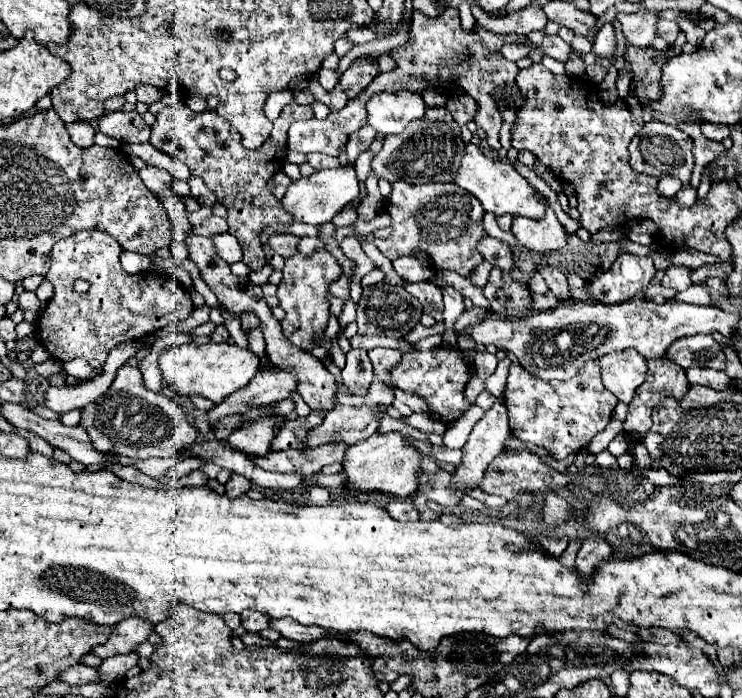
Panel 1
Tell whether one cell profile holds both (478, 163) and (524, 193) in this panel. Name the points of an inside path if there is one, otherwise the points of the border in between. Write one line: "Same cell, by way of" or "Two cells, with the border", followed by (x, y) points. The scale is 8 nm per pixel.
Same cell, by way of (512, 183)

